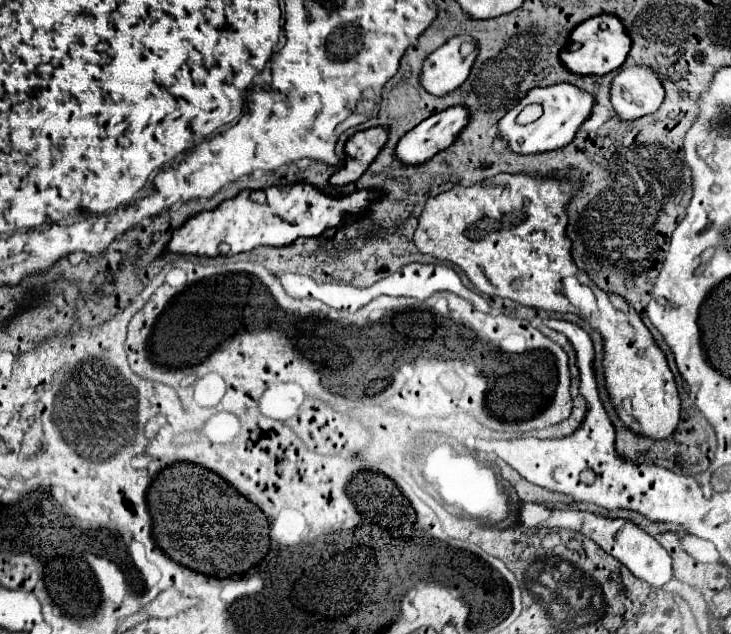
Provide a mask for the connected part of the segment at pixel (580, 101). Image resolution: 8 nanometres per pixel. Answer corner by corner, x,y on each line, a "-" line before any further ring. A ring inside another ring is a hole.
553,84
545,88
533,88
511,112
507,112
507,116
499,120
499,134
509,140
511,150
517,154
537,154
537,152
559,150
575,138
579,126
589,118
591,106
593,106
593,96
589,92
583,92
581,88
575,88
573,84
-
531,102
537,102
543,106
543,116
531,124
517,124
515,122
517,114

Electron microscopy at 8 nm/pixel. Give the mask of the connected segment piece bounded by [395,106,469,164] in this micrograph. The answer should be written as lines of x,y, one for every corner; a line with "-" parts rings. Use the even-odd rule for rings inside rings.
451,106
437,112
409,130
397,144
395,154
403,164
423,164
437,152
449,148
459,132
469,124
469,112
463,106

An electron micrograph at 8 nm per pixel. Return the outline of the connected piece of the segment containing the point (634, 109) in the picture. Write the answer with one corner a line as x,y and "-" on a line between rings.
623,68
611,84
611,102
621,120
653,114
665,98
665,88
653,68

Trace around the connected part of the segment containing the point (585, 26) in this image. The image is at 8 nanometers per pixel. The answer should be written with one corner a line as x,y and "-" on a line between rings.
603,14
603,16
595,16
587,22
581,22
573,34
571,34
571,42
579,42
581,48
579,50
565,50
561,54
561,62
565,64
567,70
575,72
575,74
607,74
607,72
613,72
617,70
629,50
631,50
631,38
627,36
627,30
623,28
623,22
617,18
617,16
611,16
611,14

